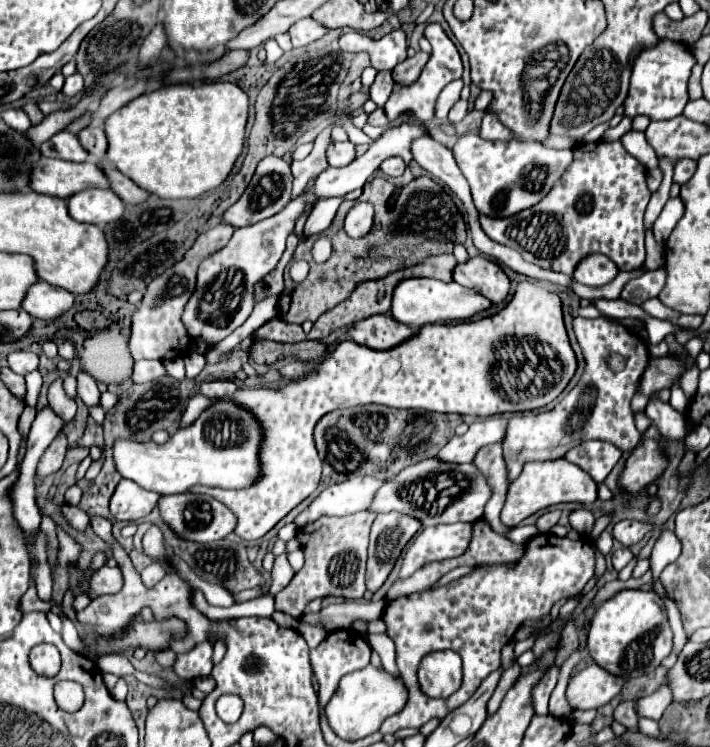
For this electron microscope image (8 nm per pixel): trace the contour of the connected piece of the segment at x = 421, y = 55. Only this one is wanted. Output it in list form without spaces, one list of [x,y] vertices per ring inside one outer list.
[[[417,52],[413,58],[403,60],[401,64],[397,64],[393,68],[393,80],[401,82],[401,84],[411,84],[413,80],[417,80],[417,76],[427,60],[429,60],[429,54],[425,54],[425,52]]]

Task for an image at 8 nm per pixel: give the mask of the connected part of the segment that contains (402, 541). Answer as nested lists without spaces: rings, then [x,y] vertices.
[[[397,512],[379,514],[375,518],[371,526],[369,560],[367,560],[367,588],[371,592],[383,586],[401,550],[419,528],[421,528],[419,520]]]

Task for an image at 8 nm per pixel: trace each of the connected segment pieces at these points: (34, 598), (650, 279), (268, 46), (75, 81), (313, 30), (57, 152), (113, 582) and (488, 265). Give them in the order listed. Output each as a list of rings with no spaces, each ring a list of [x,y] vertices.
[[[31,584],[31,588],[21,596],[21,612],[27,614],[27,612],[31,612],[31,610],[43,610],[43,612],[51,610],[51,606],[37,596],[35,584]]]
[[[661,266],[657,270],[651,270],[651,272],[645,272],[641,278],[631,280],[623,288],[623,298],[627,298],[633,304],[641,304],[647,298],[657,296],[661,292],[661,288],[665,286],[665,276],[667,276],[665,266]]]
[[[267,40],[265,42],[265,50],[267,50],[267,60],[265,62],[277,62],[279,58],[281,58],[281,54],[283,54],[283,50],[279,48],[279,44],[275,42],[275,40]]]
[[[73,74],[65,80],[63,88],[61,88],[61,94],[67,96],[67,98],[73,98],[77,96],[79,92],[83,92],[83,76],[81,74]]]
[[[303,18],[299,22],[295,22],[291,28],[289,28],[289,34],[291,34],[291,42],[295,48],[299,46],[307,46],[319,38],[323,38],[327,32],[327,28],[323,24],[317,24],[317,20],[313,18]]]
[[[67,130],[57,132],[57,136],[51,136],[47,142],[43,142],[41,154],[47,158],[61,158],[61,160],[69,160],[69,162],[89,160],[89,154],[81,146],[79,138]]]
[[[99,568],[91,580],[91,596],[103,596],[103,594],[113,594],[119,592],[119,588],[123,586],[123,576],[119,568]]]
[[[481,254],[469,258],[465,264],[457,264],[453,278],[475,292],[481,292],[491,302],[503,302],[511,290],[511,280],[503,268]]]

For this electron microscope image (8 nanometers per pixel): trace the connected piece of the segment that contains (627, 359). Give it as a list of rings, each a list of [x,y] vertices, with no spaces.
[[[577,316],[573,320],[573,330],[585,354],[585,372],[579,384],[563,400],[559,400],[555,408],[539,414],[519,414],[509,420],[507,436],[503,440],[509,480],[515,480],[527,462],[561,458],[567,452],[561,448],[571,448],[573,444],[585,440],[607,440],[617,444],[621,450],[631,450],[639,444],[641,434],[635,428],[629,404],[649,364],[645,340],[607,316],[599,316],[595,320]]]

